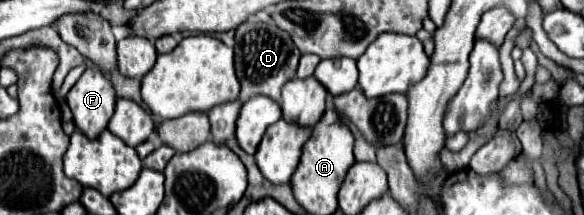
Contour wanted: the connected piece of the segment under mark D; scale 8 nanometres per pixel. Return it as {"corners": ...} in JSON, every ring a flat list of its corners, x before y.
{"corners":[[246,20,236,28,236,46,234,46,234,64,238,80,242,82,242,94,240,100,246,102,256,94,264,94,276,102,280,102,280,90,282,86,296,76,300,60,300,50,294,46,292,38,276,28,274,24,264,22,252,22]]}

